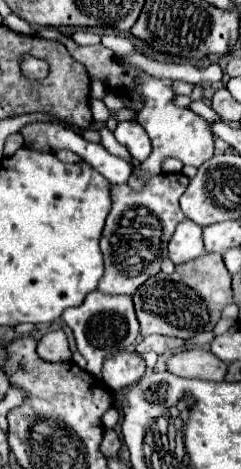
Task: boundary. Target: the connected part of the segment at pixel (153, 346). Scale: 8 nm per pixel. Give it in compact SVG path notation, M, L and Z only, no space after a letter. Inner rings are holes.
M147 336L147 338L143 338L143 340L137 344L137 352L139 352L139 354L143 354L143 352L163 354L163 352L167 352L167 350L181 348L181 346L185 346L185 340L167 338L167 336Z

